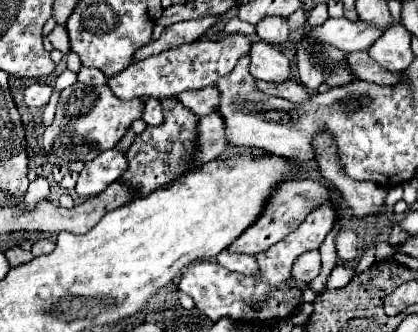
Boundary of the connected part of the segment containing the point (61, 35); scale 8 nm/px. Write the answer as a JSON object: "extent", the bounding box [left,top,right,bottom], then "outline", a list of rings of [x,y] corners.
{"extent":[48,25,70,53],"outline":[[[56,25],[56,27],[52,29],[52,33],[48,35],[48,39],[52,41],[54,49],[60,49],[62,53],[68,53],[70,45],[68,45],[68,31],[64,29],[64,25]]]}

